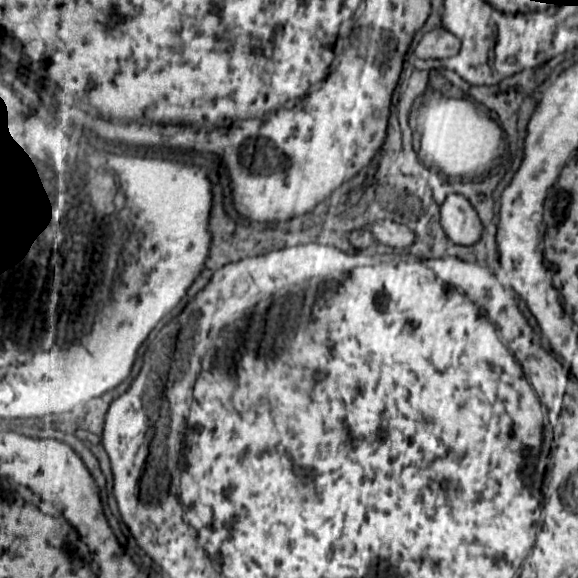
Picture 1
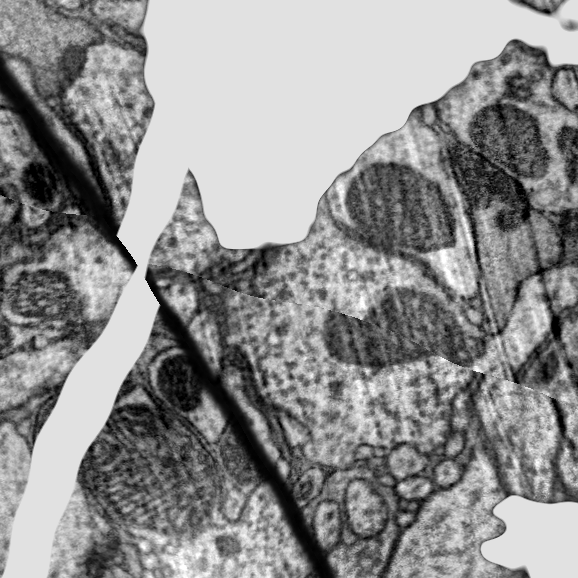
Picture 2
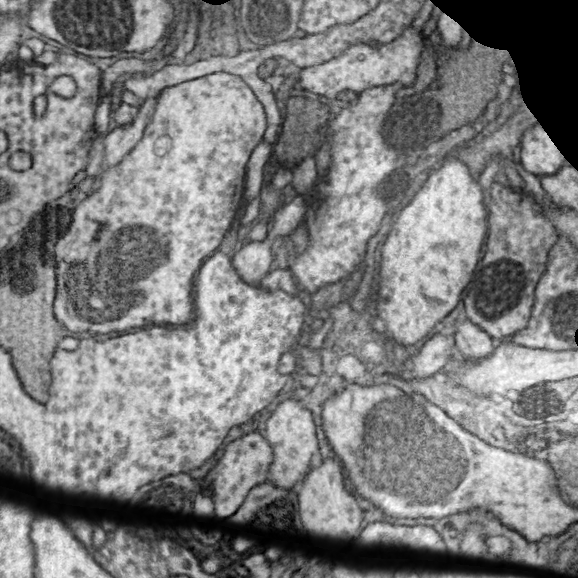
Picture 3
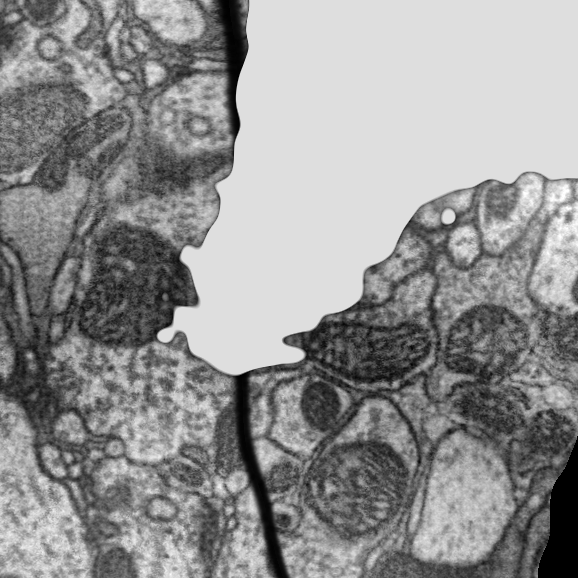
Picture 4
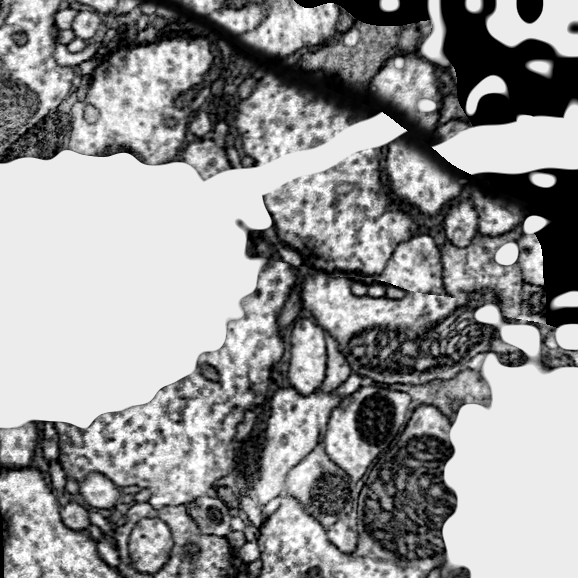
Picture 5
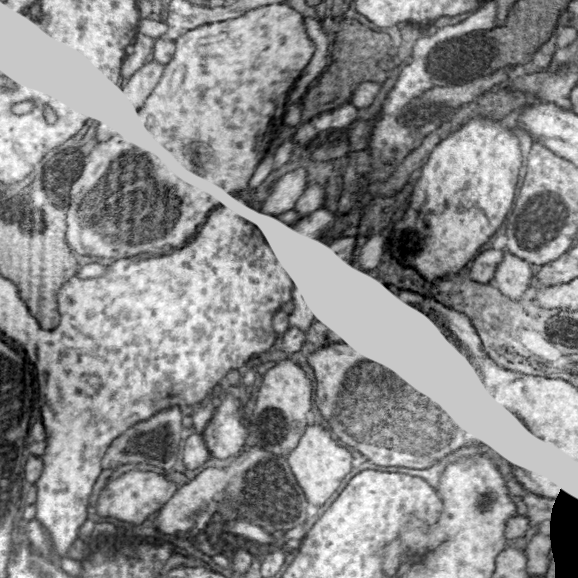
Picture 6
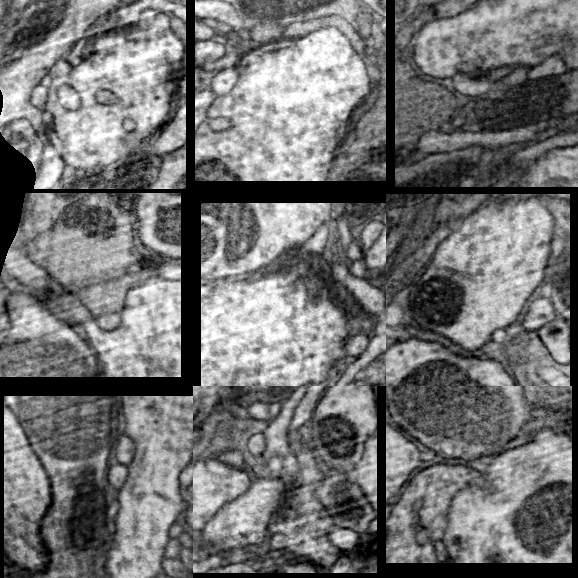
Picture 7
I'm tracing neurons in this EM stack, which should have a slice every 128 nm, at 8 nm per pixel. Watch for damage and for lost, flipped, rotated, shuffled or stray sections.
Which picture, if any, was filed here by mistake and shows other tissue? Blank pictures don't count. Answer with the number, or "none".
1

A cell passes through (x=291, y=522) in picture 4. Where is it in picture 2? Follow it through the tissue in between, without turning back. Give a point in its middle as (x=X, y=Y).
(x=231, y=509)

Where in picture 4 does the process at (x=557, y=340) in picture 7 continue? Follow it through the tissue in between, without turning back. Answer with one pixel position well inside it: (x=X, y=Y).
(x=464, y=243)

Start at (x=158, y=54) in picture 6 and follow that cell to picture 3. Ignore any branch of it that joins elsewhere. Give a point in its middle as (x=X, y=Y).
(x=125, y=114)

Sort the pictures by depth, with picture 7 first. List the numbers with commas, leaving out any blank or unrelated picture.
7, 6, 3, 2, 5, 4

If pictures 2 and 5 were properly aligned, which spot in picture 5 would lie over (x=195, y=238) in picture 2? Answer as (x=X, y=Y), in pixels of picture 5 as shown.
(x=331, y=213)

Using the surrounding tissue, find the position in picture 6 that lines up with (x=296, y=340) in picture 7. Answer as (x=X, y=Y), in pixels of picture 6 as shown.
(x=220, y=314)

